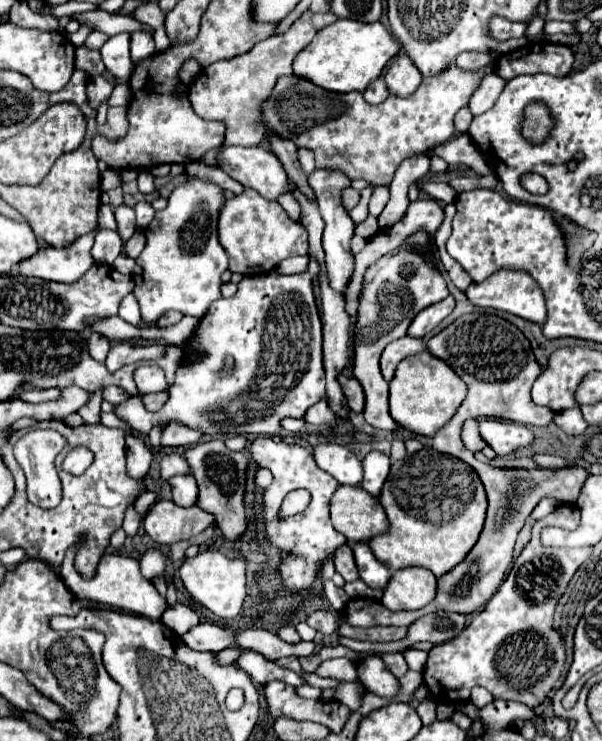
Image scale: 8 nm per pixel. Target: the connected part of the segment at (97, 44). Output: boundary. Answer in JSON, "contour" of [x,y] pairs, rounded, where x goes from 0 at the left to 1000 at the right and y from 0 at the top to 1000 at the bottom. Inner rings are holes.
{"contour":[[[156,40],[150,45],[145,50],[143,55],[140,57],[140,62],[153,67],[166,67],[169,61],[178,55],[178,53],[171,53],[174,49],[169,42]]]}

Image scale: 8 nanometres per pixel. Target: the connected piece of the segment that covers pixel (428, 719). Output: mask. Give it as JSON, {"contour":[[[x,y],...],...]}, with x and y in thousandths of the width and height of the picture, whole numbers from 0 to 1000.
{"contour":[[[698,946],[694,954],[691,954],[698,970],[704,978],[714,978],[718,973],[724,973],[724,949],[718,946]]]}

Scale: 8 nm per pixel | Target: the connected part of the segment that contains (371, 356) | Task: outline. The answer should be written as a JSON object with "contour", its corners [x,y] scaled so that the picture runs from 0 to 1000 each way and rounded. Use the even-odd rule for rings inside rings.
{"contour":[[[704,312],[684,314],[661,339],[651,339],[618,355],[605,368],[605,385],[601,398],[595,404],[595,425],[588,436],[588,482],[585,482],[585,506],[598,514],[608,530],[608,549],[605,549],[605,565],[625,579],[638,582],[661,582],[661,574],[654,571],[648,555],[645,555],[645,517],[631,503],[631,476],[638,468],[674,452],[678,439],[684,430],[708,417],[711,412],[721,412],[744,401],[744,387],[731,366],[714,358],[711,352],[714,331],[711,317]]]}

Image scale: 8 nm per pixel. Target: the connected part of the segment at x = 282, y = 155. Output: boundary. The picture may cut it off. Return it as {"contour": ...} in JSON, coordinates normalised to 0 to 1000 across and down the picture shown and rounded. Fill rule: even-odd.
{"contour":[[[449,177],[442,179],[442,188],[449,190],[449,198],[452,198],[452,206],[465,215],[465,220],[472,223],[478,239],[488,244],[488,250],[512,266],[512,269],[522,269],[522,260],[508,244],[508,233],[502,231],[498,220],[495,220],[495,209],[492,209],[492,193],[488,190],[475,190],[468,185],[462,185],[462,179]]]}

